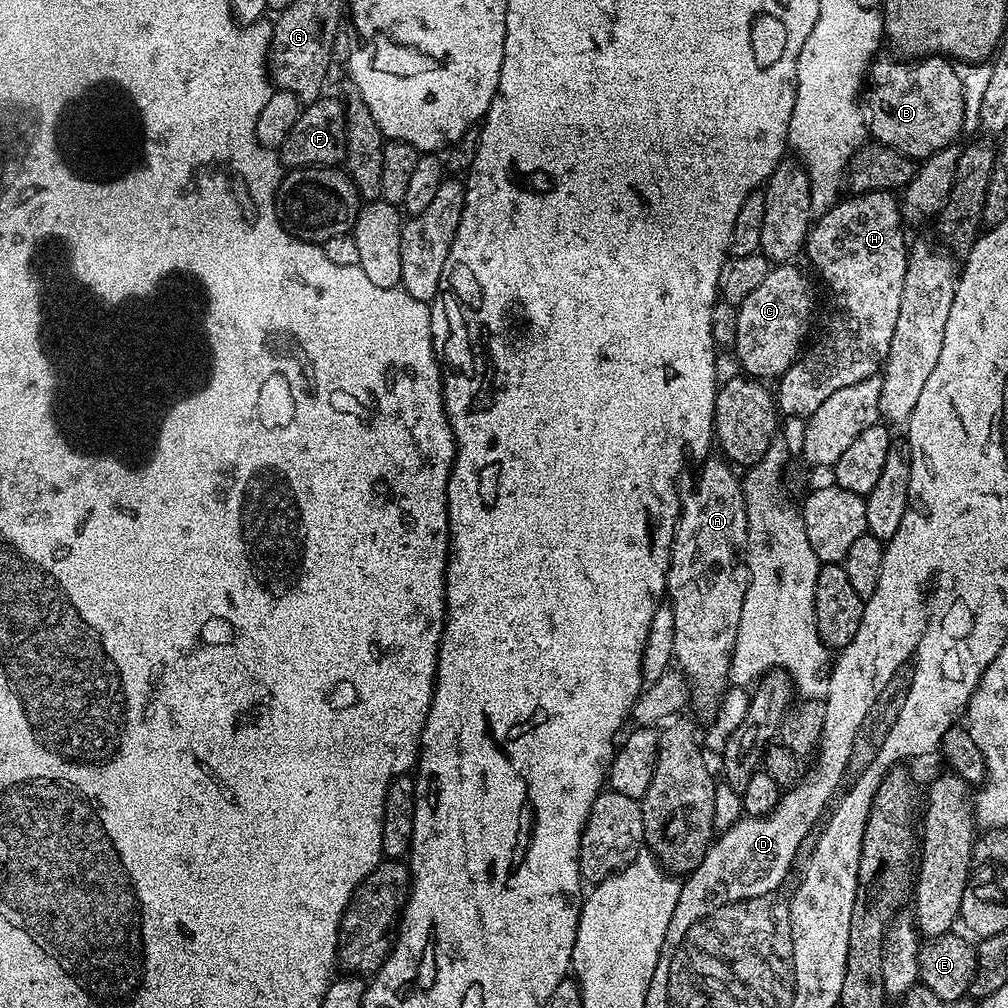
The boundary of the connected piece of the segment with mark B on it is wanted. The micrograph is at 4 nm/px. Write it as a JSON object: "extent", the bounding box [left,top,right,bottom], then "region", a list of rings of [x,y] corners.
{"extent":[866,54,964,162],"region":[[[939,54],[908,64],[895,64],[888,56],[873,59],[866,73],[866,128],[873,141],[892,147],[912,161],[924,162],[949,147],[959,134],[964,124],[964,84],[956,73],[957,65]]]}

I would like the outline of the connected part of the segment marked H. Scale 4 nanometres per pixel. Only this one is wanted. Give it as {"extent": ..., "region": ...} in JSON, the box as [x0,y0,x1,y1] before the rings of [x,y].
{"extent":[774,191,909,418],"region":[[[891,191],[861,192],[849,195],[832,205],[813,223],[806,241],[806,256],[820,271],[826,287],[832,291],[832,300],[836,305],[828,316],[828,325],[820,336],[820,341],[812,349],[801,351],[783,376],[779,377],[780,389],[774,395],[779,411],[788,416],[807,418],[834,394],[845,386],[854,386],[866,378],[881,371],[887,351],[890,350],[890,338],[897,325],[899,306],[901,305],[903,279],[906,277],[909,245],[904,244],[902,223],[902,204]]]}

